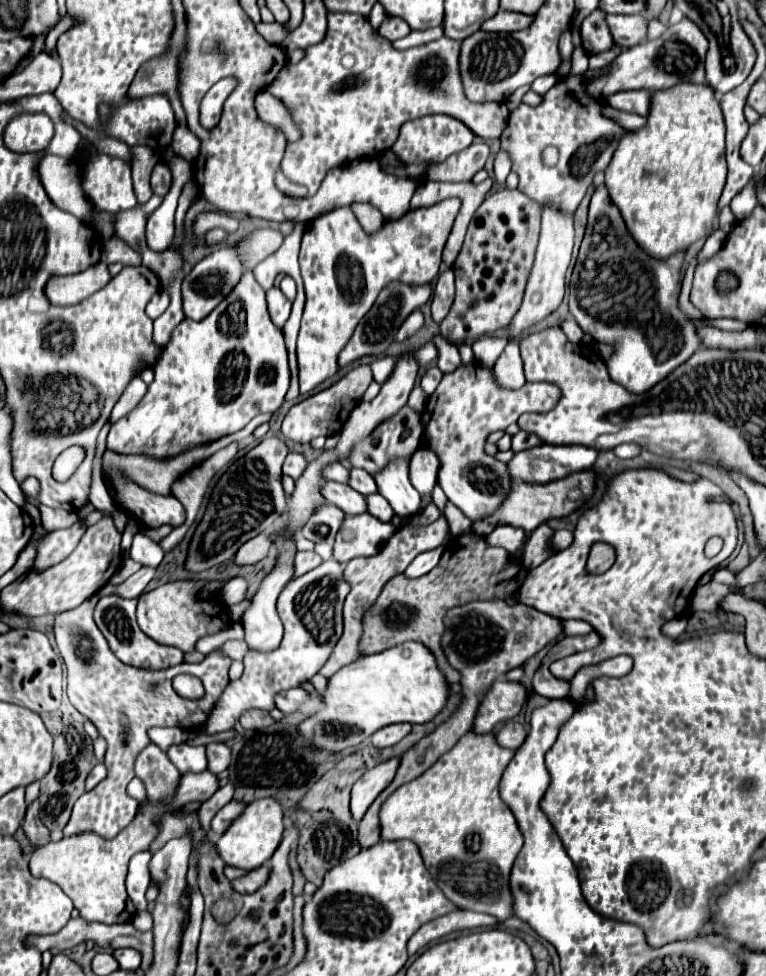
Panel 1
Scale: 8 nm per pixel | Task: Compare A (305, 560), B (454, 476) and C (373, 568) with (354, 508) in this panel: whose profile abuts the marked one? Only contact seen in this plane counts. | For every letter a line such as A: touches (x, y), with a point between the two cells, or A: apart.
A: apart
B: apart
C: apart

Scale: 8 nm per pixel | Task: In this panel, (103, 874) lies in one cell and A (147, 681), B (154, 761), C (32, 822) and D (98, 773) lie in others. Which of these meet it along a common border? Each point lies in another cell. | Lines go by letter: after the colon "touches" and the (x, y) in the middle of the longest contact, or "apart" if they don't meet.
A: touches (103, 837)
B: touches (155, 803)
C: touches (43, 845)
D: apart

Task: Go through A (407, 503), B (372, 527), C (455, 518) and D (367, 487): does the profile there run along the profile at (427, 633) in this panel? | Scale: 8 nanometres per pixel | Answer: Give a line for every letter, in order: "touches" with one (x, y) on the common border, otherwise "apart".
A: apart
B: apart
C: touches (461, 534)
D: apart

